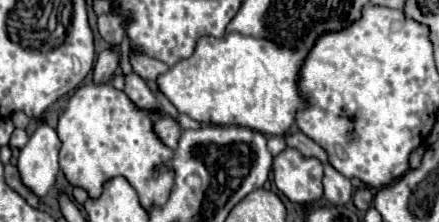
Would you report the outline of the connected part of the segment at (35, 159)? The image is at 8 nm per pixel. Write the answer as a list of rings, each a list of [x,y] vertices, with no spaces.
[[[49,124],[39,126],[19,154],[19,174],[23,184],[37,196],[45,196],[59,172],[61,140]]]

